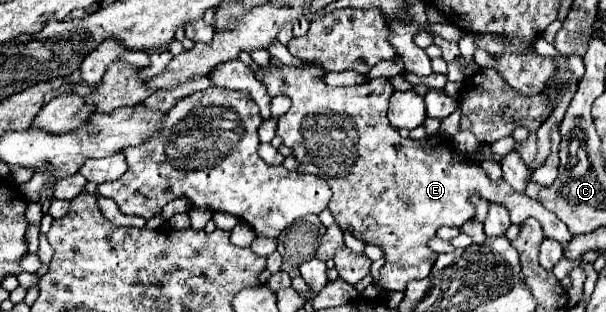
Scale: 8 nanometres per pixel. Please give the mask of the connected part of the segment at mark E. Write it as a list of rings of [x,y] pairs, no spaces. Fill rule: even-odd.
[[[304,63],[304,67],[288,67],[288,65],[268,65],[256,71],[256,77],[268,89],[268,95],[288,95],[292,99],[290,111],[278,119],[278,135],[284,139],[294,151],[294,157],[300,161],[300,173],[312,173],[324,181],[328,181],[332,199],[328,209],[332,211],[336,223],[342,229],[352,231],[360,241],[380,245],[386,253],[386,265],[380,273],[380,285],[386,291],[404,291],[408,281],[424,279],[430,275],[430,269],[436,261],[436,253],[428,247],[428,241],[436,235],[438,227],[461,227],[464,221],[472,219],[474,207],[468,197],[472,191],[478,191],[482,199],[492,203],[502,203],[510,211],[510,221],[520,225],[524,219],[534,217],[540,221],[544,235],[554,237],[556,241],[568,245],[572,235],[566,225],[558,221],[542,203],[516,193],[504,179],[492,183],[480,165],[474,165],[470,157],[464,157],[456,151],[454,143],[442,139],[440,135],[426,137],[422,141],[414,141],[410,137],[400,137],[396,129],[392,129],[386,111],[388,97],[394,93],[394,87],[386,77],[372,79],[360,87],[330,87],[324,83],[324,67],[320,63]]]

